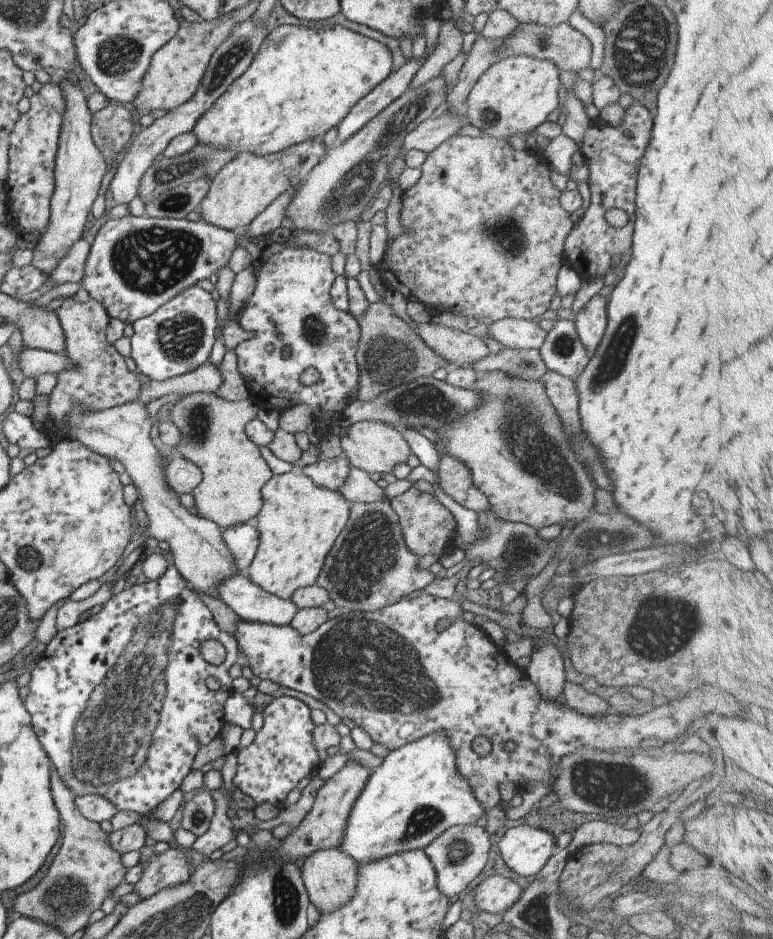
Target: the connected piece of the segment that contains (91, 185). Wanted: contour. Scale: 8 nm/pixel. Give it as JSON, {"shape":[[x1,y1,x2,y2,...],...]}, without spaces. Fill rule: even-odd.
{"shape":[[79,73,69,75,58,85,64,92,66,110,54,157,54,192,49,204,48,225,42,231,36,246,32,249,33,259,30,266,42,273,47,279,69,251,81,238,83,226,90,214,90,208,99,194,102,176,108,164,90,138,91,114,86,108,86,98,78,87,81,82]]}

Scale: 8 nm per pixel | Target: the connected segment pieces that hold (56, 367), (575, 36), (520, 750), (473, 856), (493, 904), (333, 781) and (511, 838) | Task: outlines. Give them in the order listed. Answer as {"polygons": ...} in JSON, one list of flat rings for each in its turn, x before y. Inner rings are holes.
{"polygons":[[[23,348,18,361,23,377,39,377,44,373,57,375,74,368,74,363,65,355,40,349]],[[568,22,553,27,530,23,519,24,513,33,501,38,501,40,498,60,510,55,528,55,534,58,551,60,561,71,578,73,580,70,590,67,592,49,589,40,577,30,570,28]],[[425,591,415,596,415,598,404,597,401,601,395,602,393,605,388,605,387,607,373,611,343,610,339,616,335,616,335,618,331,618,330,620,327,619,326,622,322,623,317,629,303,634,298,633,289,625,274,626,260,623,247,623,238,618,237,627,234,627,234,634,231,636,239,648,241,648,241,654,245,655,246,663,254,676,276,682,281,687,294,689,322,701,333,713,339,716,339,718,352,720,356,726,359,726,369,734,373,743,387,746,390,751,396,750,406,743,417,741,424,735,433,733,434,731,443,731,450,739,452,748,455,750,458,773,461,774,462,778,466,779,466,782,470,785,474,793,474,798,482,804,484,810,491,809,500,800,500,793,498,792,499,784,515,782,517,789,520,790,526,781,553,782,554,778,548,774,549,766,558,763,564,754,573,752,576,748,581,746,586,746,589,750,593,748,597,748,597,750,615,750,619,748,619,726,621,726,621,730,623,730,623,746,621,746,621,748,649,748,649,746,645,744,645,740,647,740,645,728,649,728,649,740,657,740,657,736,659,736,659,726,661,726,661,745,667,743,667,740,665,740,665,738,667,738,667,722,665,722,663,716,661,716,661,718,651,718,649,722,643,722,643,744,637,742,637,740,639,740,639,724,635,724,635,742,629,746,629,744,625,742,625,722,619,724,619,718,623,717,623,720,627,720,627,715,610,712,603,717,585,717,574,712,567,704,561,706,554,701,541,699,537,695,533,684,530,684,526,678,525,671,522,668,517,668,513,663,509,663,501,652,501,649,491,642,489,636,484,631,472,626,471,623,468,624,465,622,462,616,463,613,458,600,430,596,429,593],[475,738,485,738,485,740,489,741,491,750,489,750,485,756,479,756,479,754,475,754,475,752,471,750,471,741,475,740],[506,740,511,740,511,742,515,744,512,752,505,752,505,750,503,750,502,744]],[[454,825,441,832,422,849,435,870,437,889,447,897,463,892,485,866,490,846,488,835,479,826]],[[489,876,477,884,473,900,480,912,501,914,513,907,521,896,522,889,514,880,503,876]],[[349,759,345,762,345,766,336,774,332,774,331,778,326,780,319,788,307,815,292,832,288,833,282,840,279,840,282,844,273,854,279,855,283,862,294,862,297,858,305,858,314,851,337,847,342,842,342,835,344,834,352,805,360,797,360,791,367,783,371,772,371,769,360,765,357,761]],[[528,823,509,828,497,845,507,868,519,876,535,876,555,851,554,839,548,831]]]}

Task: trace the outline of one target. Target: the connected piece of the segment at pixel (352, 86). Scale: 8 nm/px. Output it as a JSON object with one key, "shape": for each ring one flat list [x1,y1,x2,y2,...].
{"shape":[[282,25,268,32,249,67,229,84,209,110,197,118,191,132,199,143,228,149,235,154,267,155,291,151,298,143,321,139,329,129,338,127,363,96,390,76,389,72,390,53,377,40,338,25,321,28]]}

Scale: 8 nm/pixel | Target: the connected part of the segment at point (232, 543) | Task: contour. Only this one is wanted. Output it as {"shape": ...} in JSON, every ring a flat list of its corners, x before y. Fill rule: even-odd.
{"shape":[[254,518,223,530,222,538,234,557,238,572,244,572,250,566,259,543]]}

